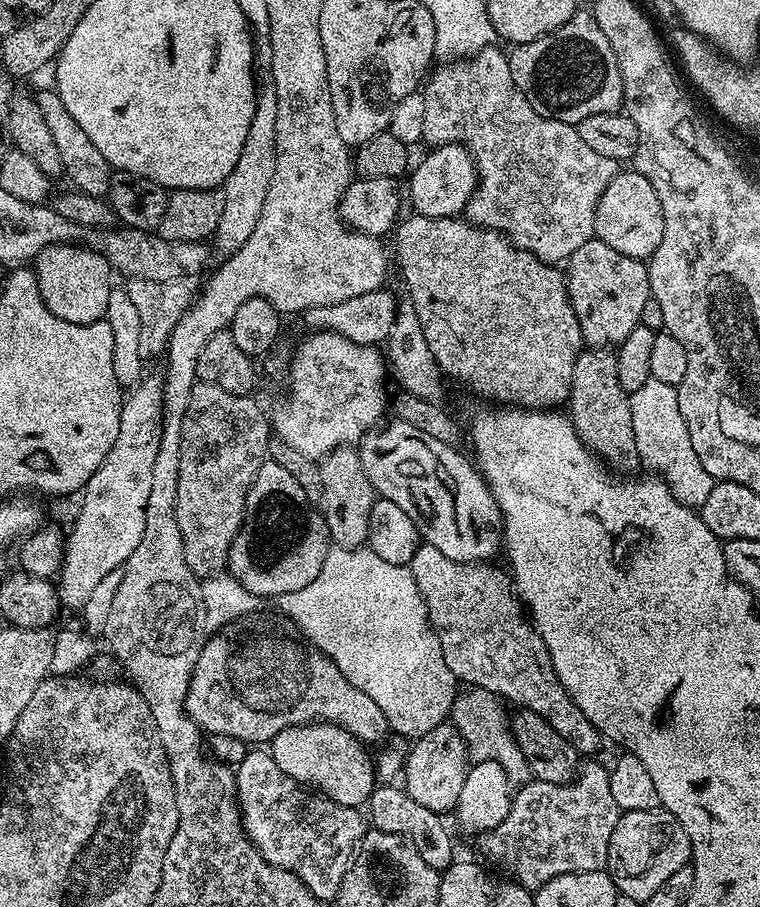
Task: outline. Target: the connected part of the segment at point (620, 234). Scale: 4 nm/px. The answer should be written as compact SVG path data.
M617 171L598 202L595 239L606 242L606 246L614 246L618 254L647 262L654 250L658 250L663 233L662 202L658 202L654 186L650 186L650 182L646 182L644 175L638 171Z

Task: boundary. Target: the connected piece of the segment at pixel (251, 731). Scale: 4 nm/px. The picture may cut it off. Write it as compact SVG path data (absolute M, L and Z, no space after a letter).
M260 615L244 616L227 625L222 634L212 634L205 639L184 699L184 710L201 733L238 738L249 746L267 745L282 730L313 722L336 724L368 746L389 735L382 706L378 706L370 694L362 694L358 686L351 684L330 657L301 639L291 620L279 615Z

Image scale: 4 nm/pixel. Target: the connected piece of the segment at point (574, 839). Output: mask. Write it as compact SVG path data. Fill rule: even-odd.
M584 762L569 784L529 779L513 795L510 814L494 830L483 833L487 863L497 864L501 873L529 890L540 888L558 874L607 869L610 834L621 813L610 794L608 773L607 767Z

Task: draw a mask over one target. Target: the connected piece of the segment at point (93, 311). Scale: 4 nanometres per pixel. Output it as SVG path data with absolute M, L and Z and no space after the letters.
M79 242L57 244L40 252L34 261L34 271L42 302L46 302L48 309L58 318L75 324L89 324L104 319L114 287L114 269L102 254L93 248L85 248Z

